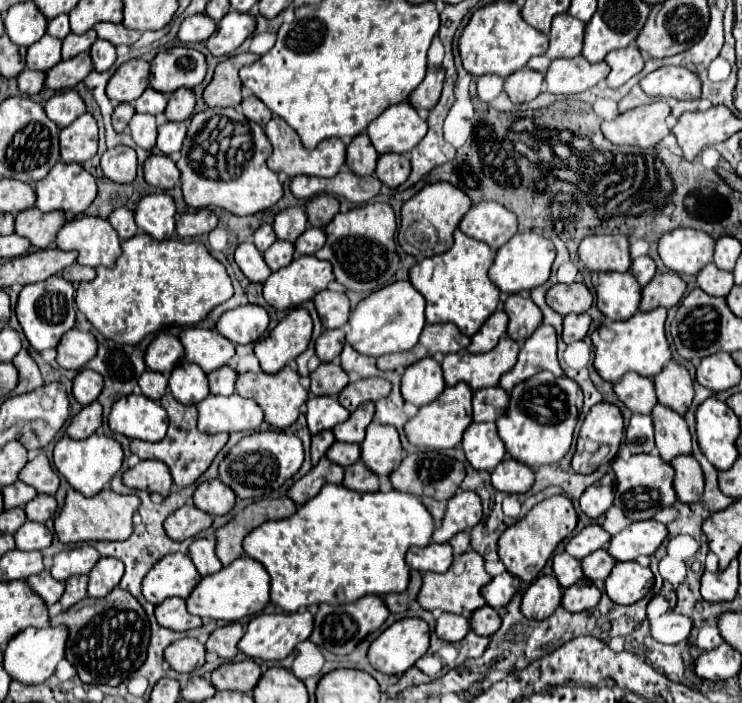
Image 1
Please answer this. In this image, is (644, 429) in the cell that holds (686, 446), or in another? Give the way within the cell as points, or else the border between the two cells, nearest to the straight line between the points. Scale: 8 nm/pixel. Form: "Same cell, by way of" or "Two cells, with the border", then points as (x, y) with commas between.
Two cells, with the border (651, 415), (652, 420), (654, 421), (655, 441), (657, 448), (656, 452)

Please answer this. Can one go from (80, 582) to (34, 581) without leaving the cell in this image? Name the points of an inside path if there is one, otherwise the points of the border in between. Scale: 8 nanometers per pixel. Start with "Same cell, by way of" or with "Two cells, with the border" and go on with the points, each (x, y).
Two cells, with the border (60, 601), (60, 598), (62, 597), (62, 594), (65, 590), (64, 581)

